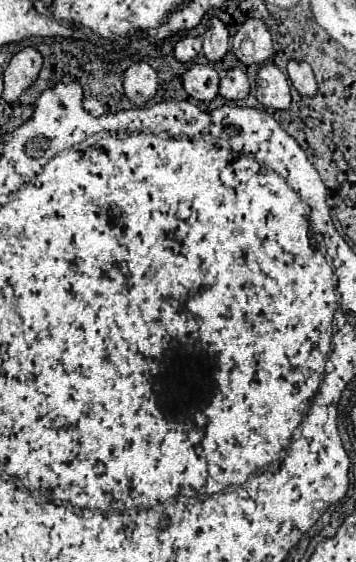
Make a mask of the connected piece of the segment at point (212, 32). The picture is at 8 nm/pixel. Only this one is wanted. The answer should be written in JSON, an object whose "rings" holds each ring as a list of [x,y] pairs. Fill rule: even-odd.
{"rings":[[[212,18],[204,34],[204,56],[210,62],[220,62],[228,54],[228,50],[230,50],[230,34],[218,18]]]}

